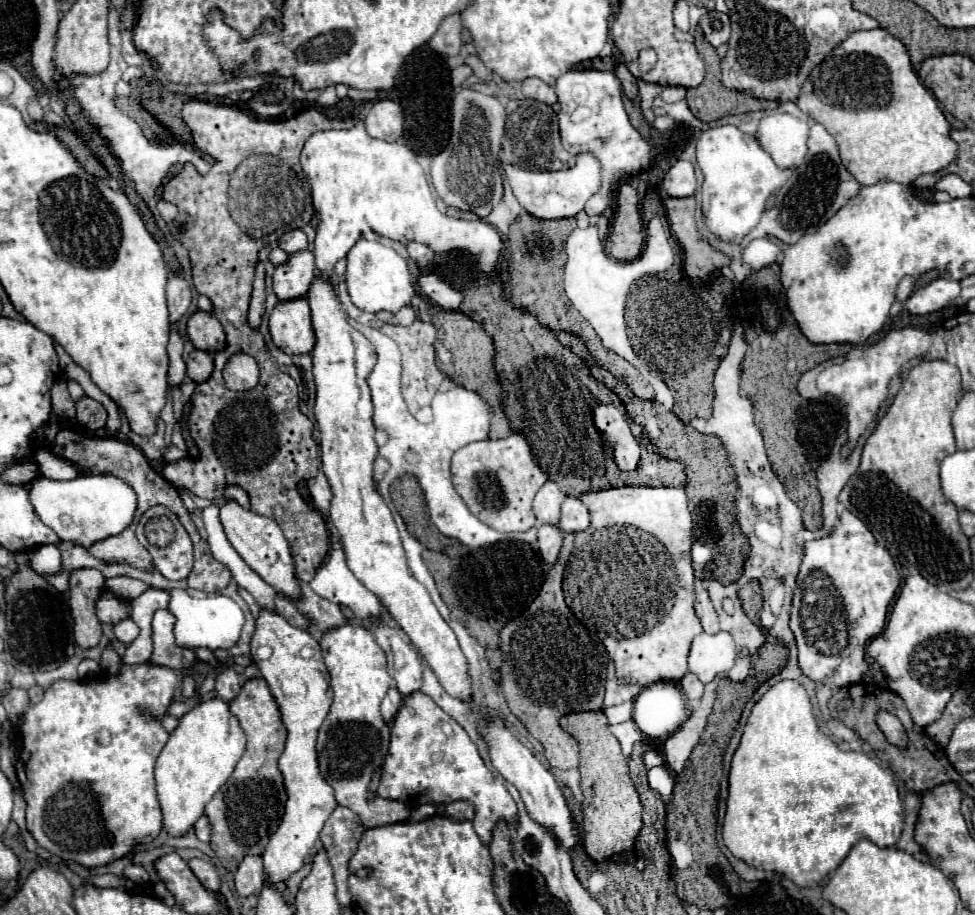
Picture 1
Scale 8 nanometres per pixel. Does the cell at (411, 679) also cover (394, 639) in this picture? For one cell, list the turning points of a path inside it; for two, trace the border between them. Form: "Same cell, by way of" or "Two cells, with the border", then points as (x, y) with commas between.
Same cell, by way of (409, 679), (413, 662)

